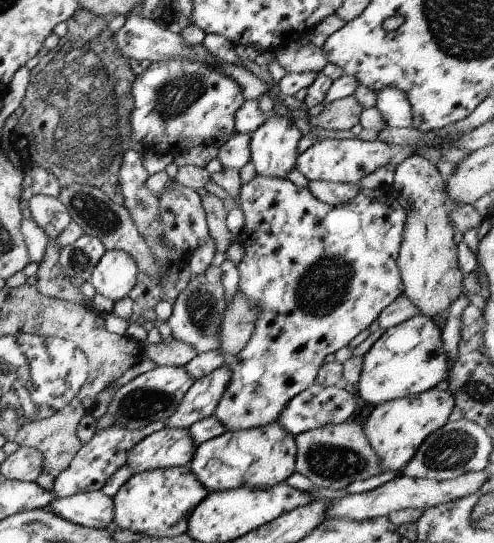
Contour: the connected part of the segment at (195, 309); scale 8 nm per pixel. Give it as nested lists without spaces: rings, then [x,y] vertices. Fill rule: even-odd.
[[[208,265],[201,273],[191,275],[186,286],[171,303],[171,313],[166,320],[171,335],[176,340],[191,344],[196,354],[219,350],[217,332],[225,309],[220,276],[222,276],[220,267]]]

